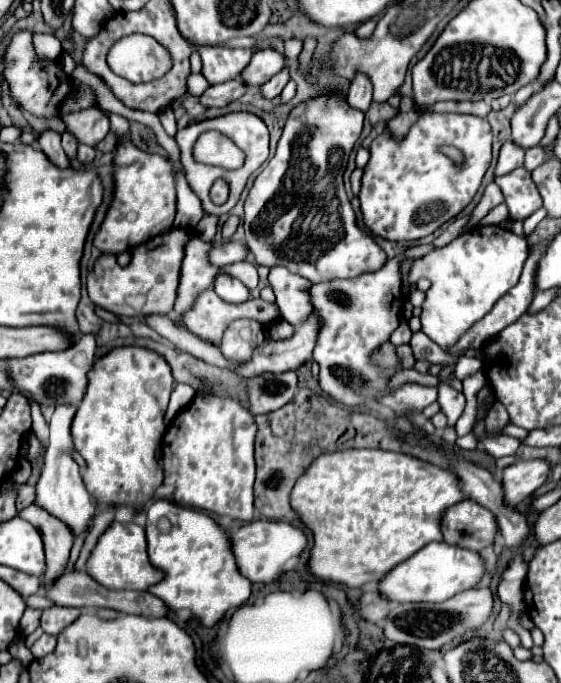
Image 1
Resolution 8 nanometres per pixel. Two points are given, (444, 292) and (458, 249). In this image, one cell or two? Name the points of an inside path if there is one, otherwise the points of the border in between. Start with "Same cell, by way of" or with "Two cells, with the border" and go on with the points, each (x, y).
Same cell, by way of (443, 271)

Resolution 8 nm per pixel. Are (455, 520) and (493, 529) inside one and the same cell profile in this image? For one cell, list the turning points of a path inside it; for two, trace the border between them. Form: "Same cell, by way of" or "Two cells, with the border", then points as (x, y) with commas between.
Same cell, by way of (475, 525)

